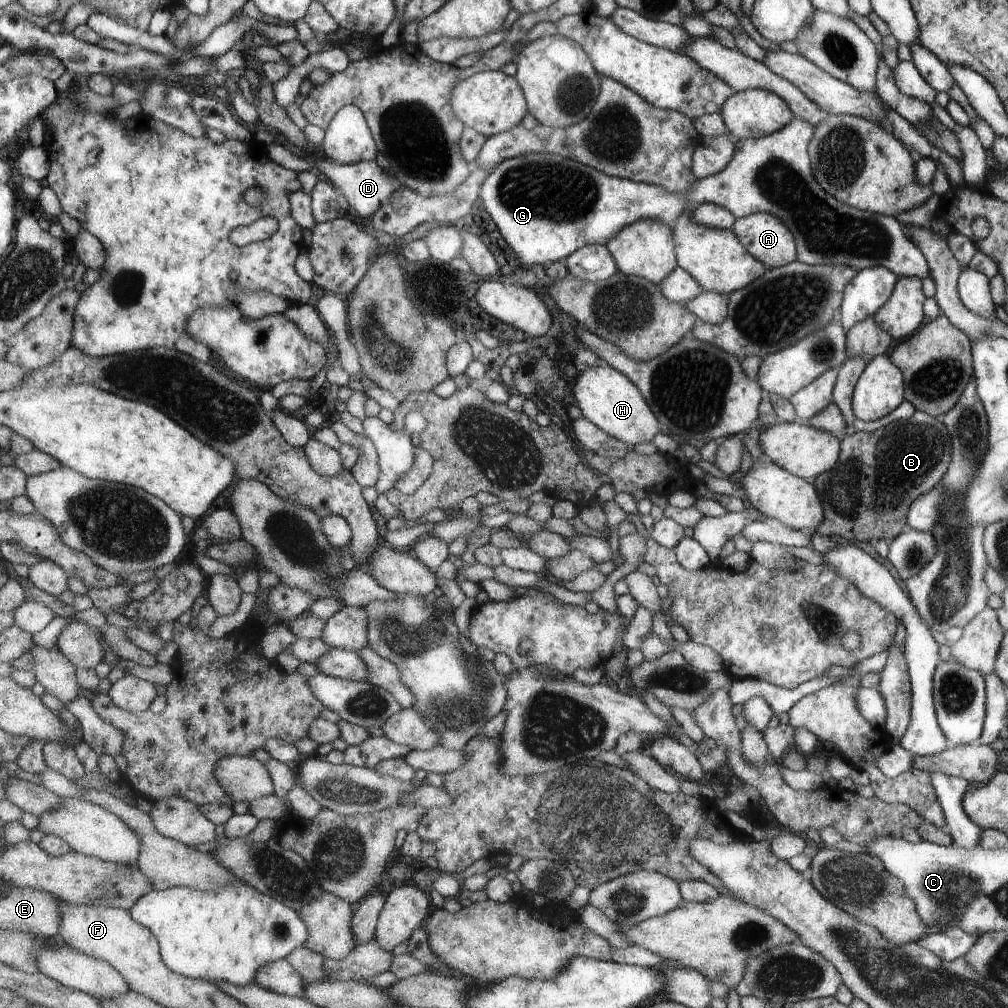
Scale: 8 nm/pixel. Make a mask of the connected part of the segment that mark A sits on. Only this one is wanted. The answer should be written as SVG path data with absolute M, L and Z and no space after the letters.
M767 212L750 213L734 220L731 230L766 268L797 260L797 242L779 217Z

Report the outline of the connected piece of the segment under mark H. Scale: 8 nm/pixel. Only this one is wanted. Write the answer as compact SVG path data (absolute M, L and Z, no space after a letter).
M597 365L585 369L573 382L572 394L583 416L626 445L649 442L661 428L639 389L614 366Z

